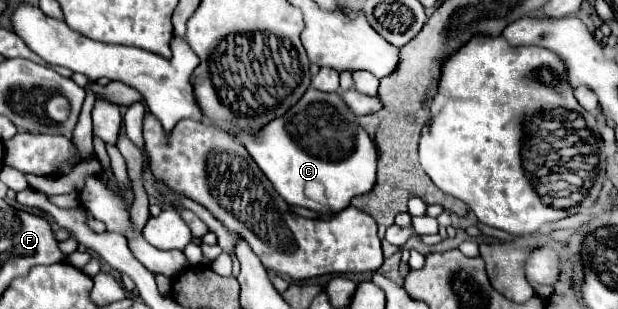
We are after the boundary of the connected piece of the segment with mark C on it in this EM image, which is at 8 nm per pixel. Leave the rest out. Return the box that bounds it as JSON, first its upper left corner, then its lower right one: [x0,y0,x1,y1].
[239,89,375,215]

